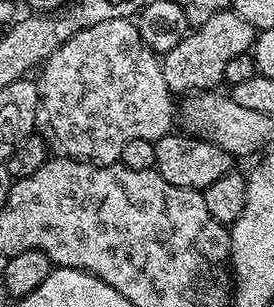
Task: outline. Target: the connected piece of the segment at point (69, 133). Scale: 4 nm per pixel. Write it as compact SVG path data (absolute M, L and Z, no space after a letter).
M108 18L104 22L96 22L96 26L80 30L46 59L41 72L40 108L44 120L50 123L55 138L62 143L61 151L76 160L95 164L118 162L128 142L135 138L159 140L175 127L176 100L168 82L164 82L161 59L143 42L133 19Z

